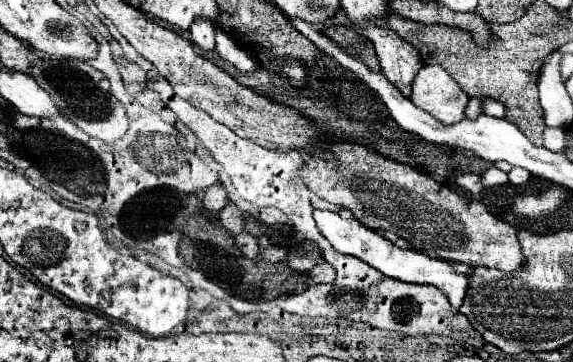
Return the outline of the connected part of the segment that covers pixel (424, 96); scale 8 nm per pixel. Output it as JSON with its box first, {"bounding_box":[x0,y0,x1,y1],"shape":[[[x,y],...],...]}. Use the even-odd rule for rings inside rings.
{"bounding_box":[409,66,469,126],"shape":[[[423,66],[415,80],[413,80],[413,94],[409,96],[411,102],[435,116],[445,126],[455,124],[465,118],[465,106],[469,96],[459,90],[457,82],[439,66]],[[461,92],[461,96],[459,96]]]}

